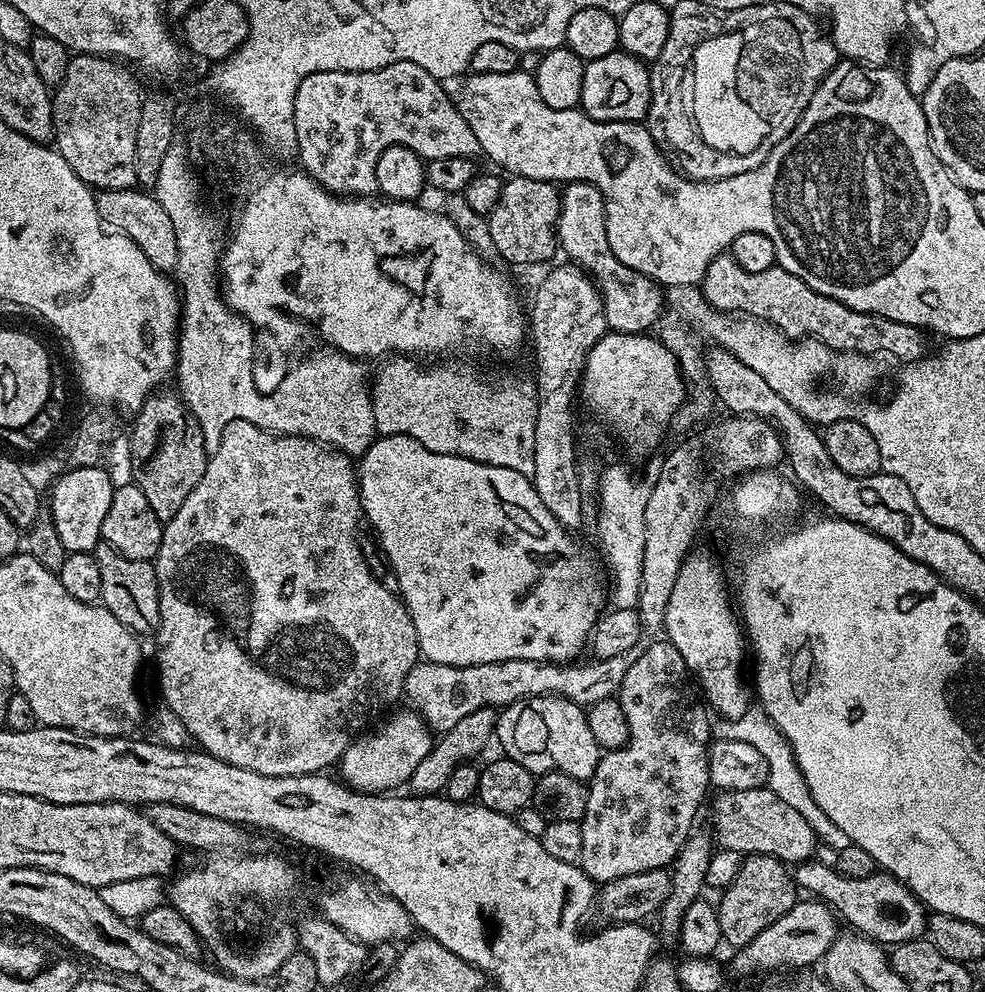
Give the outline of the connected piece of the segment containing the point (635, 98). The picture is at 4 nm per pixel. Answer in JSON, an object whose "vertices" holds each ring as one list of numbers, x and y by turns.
{"vertices":[[617,50,606,54,606,58,598,58,585,63,582,74,582,94,580,95,579,107,590,118,595,120,630,120,640,122,648,115,648,107,652,101,652,85,654,83,653,73,648,72,649,65,645,61,639,60,636,56,631,56,629,52]]}

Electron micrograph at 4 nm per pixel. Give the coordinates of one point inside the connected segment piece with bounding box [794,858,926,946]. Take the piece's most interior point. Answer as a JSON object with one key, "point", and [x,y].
{"point":[878,906]}

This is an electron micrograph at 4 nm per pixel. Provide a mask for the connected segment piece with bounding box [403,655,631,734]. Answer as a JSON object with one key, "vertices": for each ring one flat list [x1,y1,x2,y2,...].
{"vertices":[[625,655,612,659,596,660,592,664,580,665,580,662,567,664,543,664,533,660,507,660,506,662,486,662,474,666,450,666,449,664,433,664,431,662,418,662,410,670,404,680,403,695,413,709,419,712,433,733,443,734,450,730,450,726,458,726,466,714,474,714,479,708,503,709,509,704,534,698,535,696,561,696,563,700,572,700,583,708,588,708,594,703,613,697,621,686,622,678,629,669,631,659]]}

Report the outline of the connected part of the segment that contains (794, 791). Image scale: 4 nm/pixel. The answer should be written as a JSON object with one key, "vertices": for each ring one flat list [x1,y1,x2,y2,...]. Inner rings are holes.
{"vertices":[[749,706,746,714,742,714,742,718,730,721,720,718,717,721,714,724,714,732,717,737,746,742,748,745,754,746,754,750,758,750,758,754,762,754,762,758,766,758,768,767,766,786,774,794,778,794,778,798,782,798,782,802,787,802,794,810,798,810,798,814,802,814,802,818,808,823,810,830,823,847,825,844,826,847,833,848,833,853,839,854,853,846,852,840,846,838,846,834,842,834,840,827,834,826,834,822,830,822,830,817,822,814,818,802,814,802,814,794,810,794,810,786,806,786,806,782,798,770,798,762,790,750,790,742,786,742,786,738,778,730,778,726,774,726,774,722,764,713,763,708]]}

